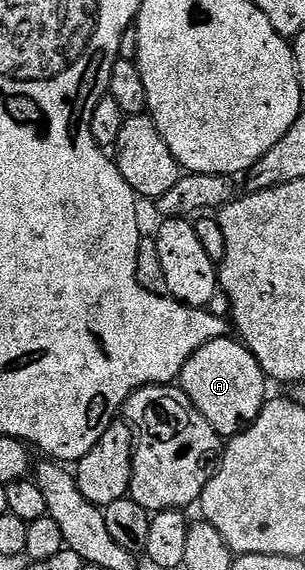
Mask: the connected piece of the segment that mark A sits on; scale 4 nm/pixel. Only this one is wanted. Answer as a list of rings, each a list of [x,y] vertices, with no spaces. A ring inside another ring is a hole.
[[[226,335],[216,337],[215,340],[207,342],[199,351],[195,351],[187,359],[179,378],[179,388],[187,395],[187,399],[215,427],[215,431],[223,439],[232,439],[249,425],[259,415],[259,411],[265,406],[267,394],[265,394],[267,378],[261,369],[261,364],[255,359],[255,355],[248,347],[242,345],[240,340]]]

